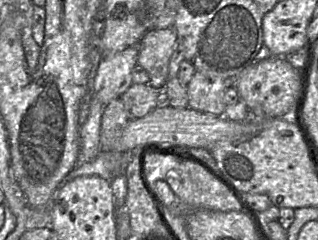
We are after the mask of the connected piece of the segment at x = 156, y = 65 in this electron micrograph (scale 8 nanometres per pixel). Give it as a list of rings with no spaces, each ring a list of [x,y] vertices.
[[[174,26],[148,31],[138,44],[137,65],[150,77],[149,85],[164,89],[168,81],[169,60],[177,47]]]

